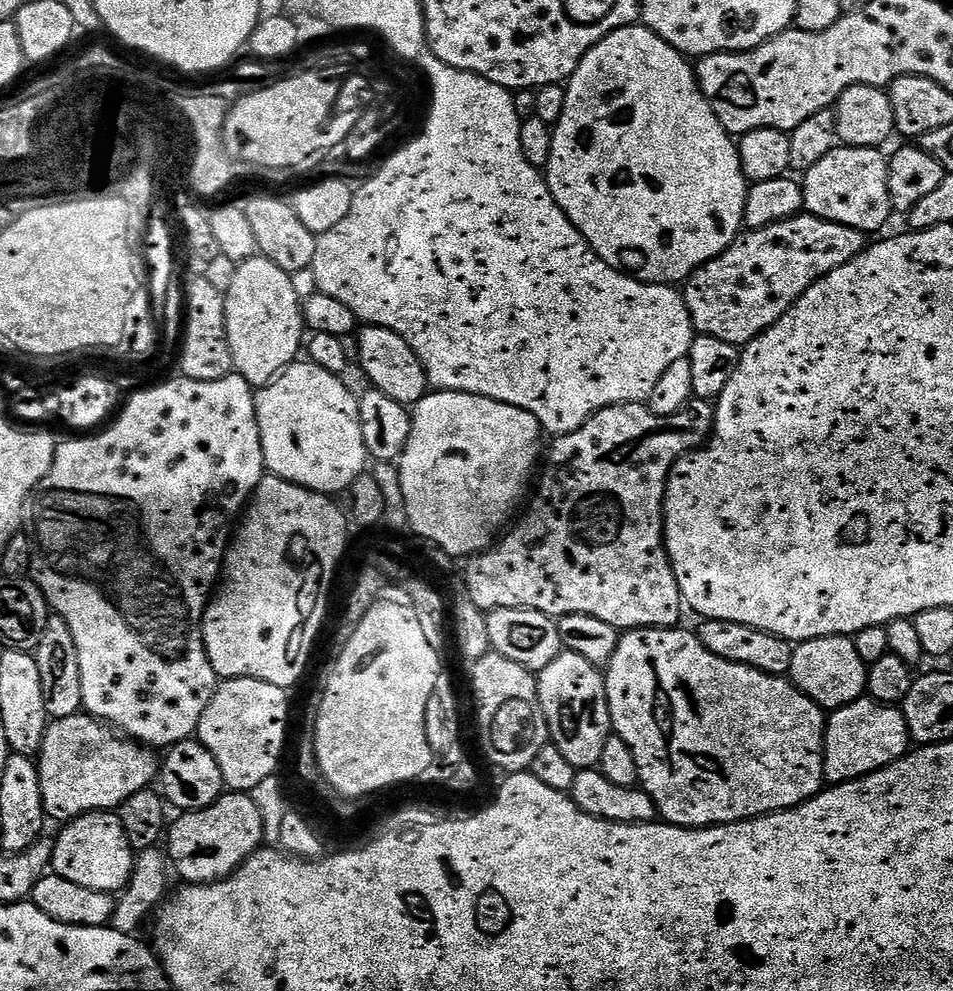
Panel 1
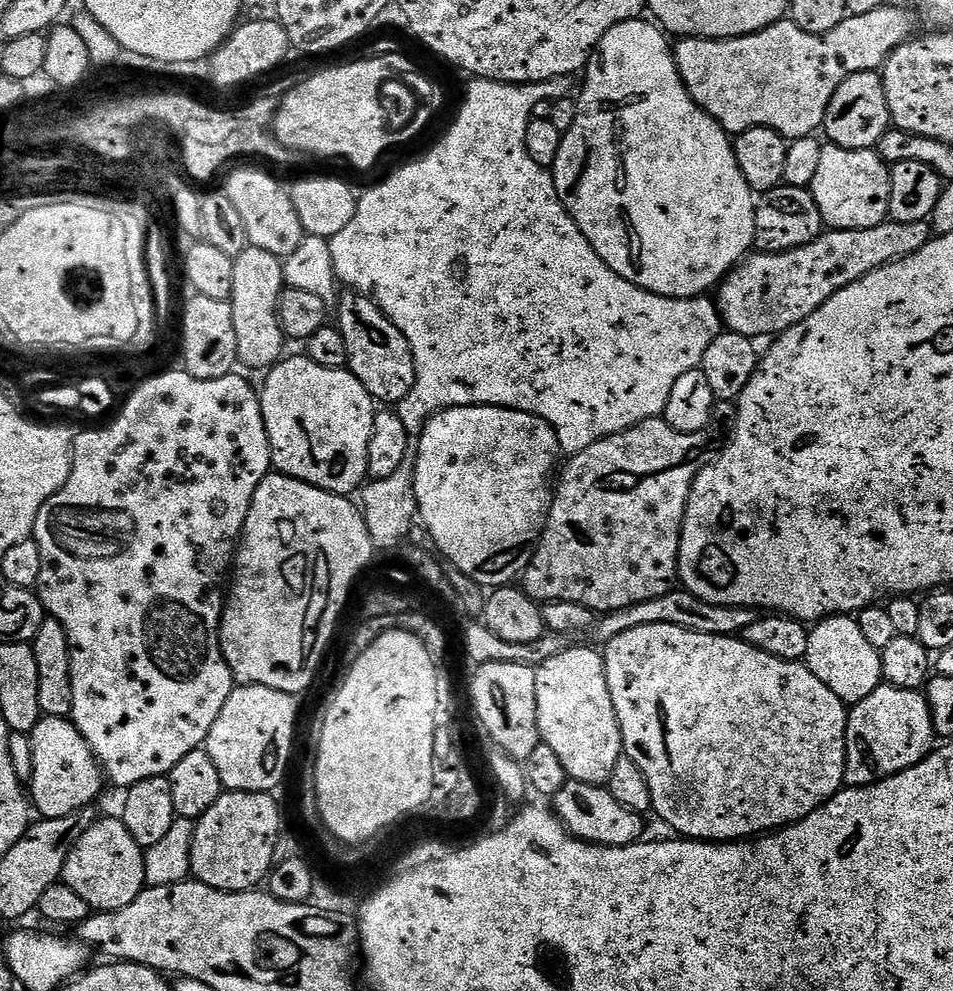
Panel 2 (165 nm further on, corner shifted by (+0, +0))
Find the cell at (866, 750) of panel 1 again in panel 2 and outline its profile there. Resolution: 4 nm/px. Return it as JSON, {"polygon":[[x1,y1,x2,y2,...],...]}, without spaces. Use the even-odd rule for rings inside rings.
{"polygon":[[881,683,870,698,851,705,848,713,845,785,861,788,898,774,929,756,937,740,927,695]]}

